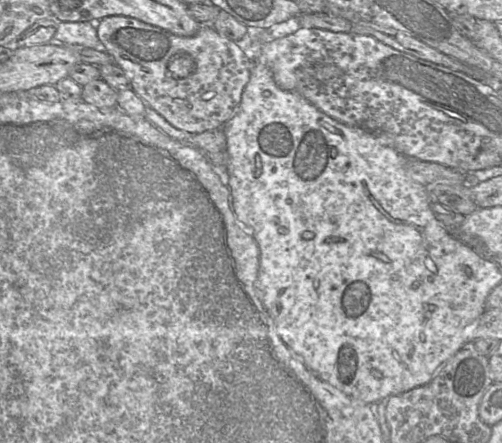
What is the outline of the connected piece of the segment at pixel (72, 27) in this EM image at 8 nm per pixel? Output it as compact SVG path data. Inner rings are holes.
M91 20L89 22L59 21L53 41L67 46L83 46L106 52L105 46L97 35L99 22L100 20Z

